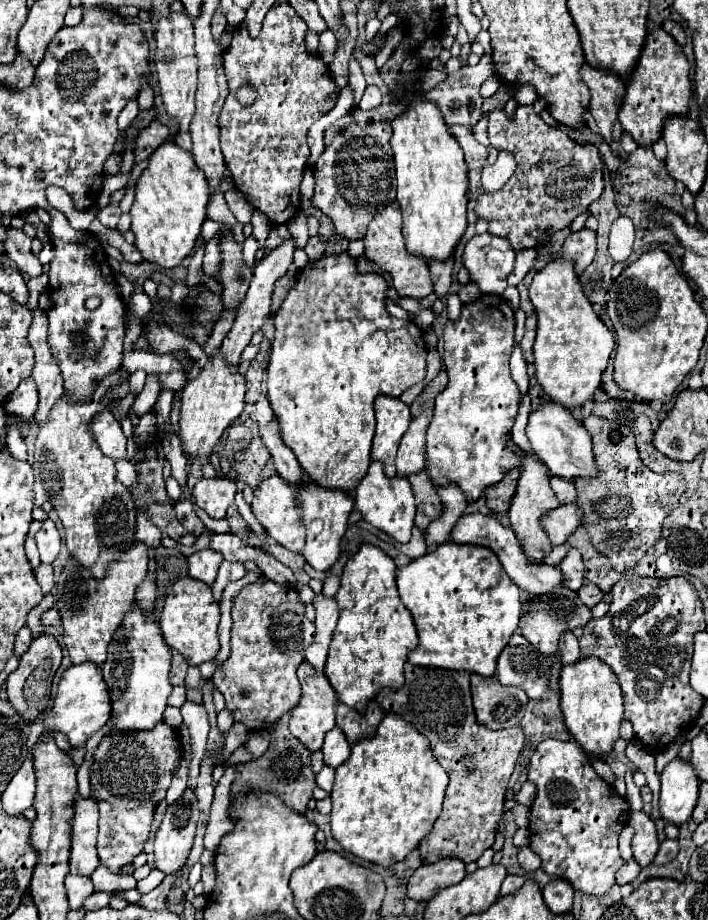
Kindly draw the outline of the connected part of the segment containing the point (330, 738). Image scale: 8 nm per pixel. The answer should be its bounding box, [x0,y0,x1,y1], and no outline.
[323,727,351,767]

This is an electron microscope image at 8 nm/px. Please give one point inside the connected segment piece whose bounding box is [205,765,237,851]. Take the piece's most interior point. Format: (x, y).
(219, 824)

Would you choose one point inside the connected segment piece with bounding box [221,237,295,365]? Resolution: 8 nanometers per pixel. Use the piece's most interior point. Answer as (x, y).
(254, 311)

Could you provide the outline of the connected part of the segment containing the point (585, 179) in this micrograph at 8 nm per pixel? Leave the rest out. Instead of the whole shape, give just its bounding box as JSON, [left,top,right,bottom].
[475,105,603,253]

